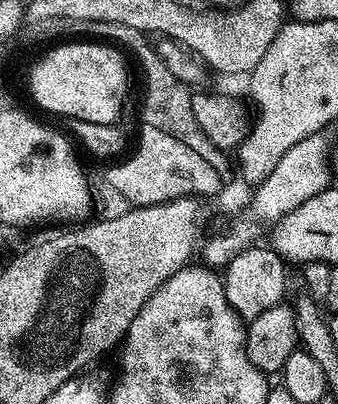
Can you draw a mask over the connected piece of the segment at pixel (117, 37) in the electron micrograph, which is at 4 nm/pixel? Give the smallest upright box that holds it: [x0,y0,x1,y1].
[70,22,228,172]

